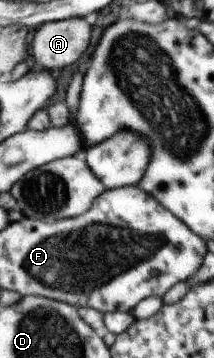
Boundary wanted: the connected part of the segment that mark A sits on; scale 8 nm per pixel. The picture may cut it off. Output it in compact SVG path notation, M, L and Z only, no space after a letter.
M69 18L41 25L33 37L33 65L62 70L77 62L91 40L91 26L83 18Z

